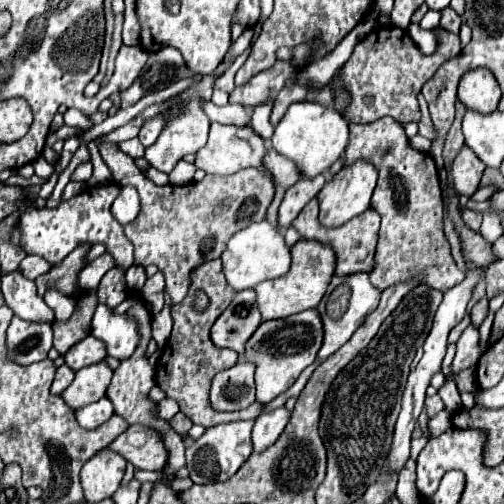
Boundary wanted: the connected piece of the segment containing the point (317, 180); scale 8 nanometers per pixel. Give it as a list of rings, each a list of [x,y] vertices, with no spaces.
[[[318,175],[314,179],[300,179],[298,183],[294,183],[286,191],[286,195],[280,203],[280,209],[278,209],[280,227],[284,227],[284,229],[290,227],[292,219],[296,219],[296,215],[302,211],[302,207],[318,195],[318,191],[322,189],[324,183],[326,183],[324,175]]]

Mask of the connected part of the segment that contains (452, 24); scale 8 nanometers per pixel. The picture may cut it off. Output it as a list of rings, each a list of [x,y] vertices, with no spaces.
[[[446,7],[446,9],[442,9],[440,13],[442,13],[440,25],[442,25],[446,31],[458,33],[458,31],[460,31],[460,25],[462,25],[462,17],[460,17],[452,7]]]

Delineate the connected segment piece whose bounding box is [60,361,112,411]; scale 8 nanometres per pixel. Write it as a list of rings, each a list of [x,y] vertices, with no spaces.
[[[100,361],[96,365],[76,371],[74,381],[60,393],[60,397],[68,407],[76,411],[80,407],[86,407],[102,399],[110,385],[110,379],[112,379],[112,369],[104,361]]]

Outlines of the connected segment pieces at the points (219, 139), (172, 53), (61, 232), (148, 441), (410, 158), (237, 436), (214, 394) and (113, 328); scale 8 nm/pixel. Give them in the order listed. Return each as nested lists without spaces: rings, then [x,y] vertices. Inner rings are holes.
[[[212,123],[210,125],[210,137],[208,143],[196,153],[196,167],[204,169],[206,173],[214,173],[214,175],[230,175],[236,173],[240,169],[246,167],[254,167],[260,173],[264,173],[266,177],[272,179],[272,173],[266,169],[264,165],[264,157],[266,157],[266,145],[264,139],[252,129],[252,125],[222,125],[222,123]]]
[[[164,47],[152,53],[148,57],[148,63],[142,67],[140,75],[136,77],[136,81],[128,89],[120,91],[120,107],[126,109],[134,105],[138,99],[142,99],[144,95],[152,91],[160,91],[168,87],[170,83],[190,77],[190,75],[192,73],[186,71],[180,51],[174,47]]]
[[[100,185],[88,187],[80,191],[70,201],[60,203],[54,209],[32,209],[20,216],[21,246],[30,255],[40,255],[48,263],[60,263],[68,253],[72,253],[82,243],[102,243],[106,245],[106,253],[112,255],[116,267],[126,273],[128,267],[134,263],[132,257],[132,243],[126,239],[122,225],[112,217],[110,205],[120,195],[120,185]]]
[[[130,425],[106,449],[122,455],[136,469],[158,471],[166,463],[162,437],[156,435],[156,431],[150,431],[142,425]]]
[[[382,117],[366,125],[350,125],[350,143],[344,153],[344,167],[364,159],[378,169],[378,185],[370,205],[382,217],[374,267],[370,281],[380,291],[410,279],[410,275],[424,275],[428,287],[448,291],[464,279],[450,255],[450,243],[444,235],[442,217],[442,189],[434,159],[428,153],[414,149],[408,143],[404,125],[392,117]]]
[[[232,421],[206,429],[206,433],[186,449],[186,467],[190,471],[190,479],[194,483],[214,483],[232,477],[252,453],[250,447],[252,425],[254,421]]]
[[[238,361],[212,379],[210,405],[216,411],[240,411],[250,407],[254,397],[254,365]]]
[[[98,305],[92,317],[92,335],[104,341],[110,357],[124,359],[134,353],[138,333],[134,321],[126,315],[114,315],[112,309]]]

